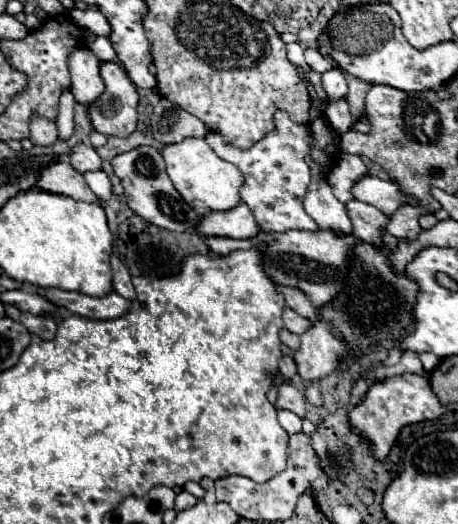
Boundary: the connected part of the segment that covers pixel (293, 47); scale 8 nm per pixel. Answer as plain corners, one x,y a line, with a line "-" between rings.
288,43
288,59
294,65
304,65
304,49
298,43

